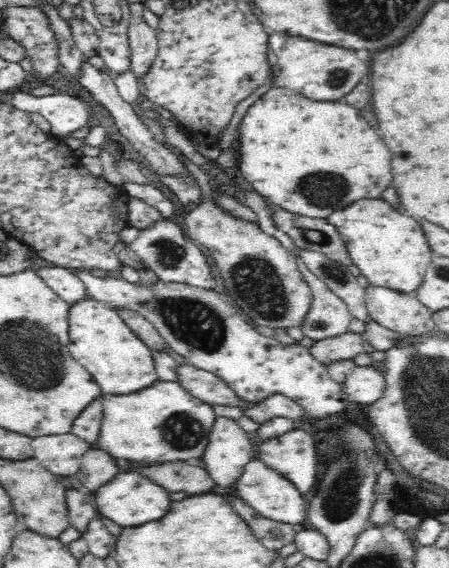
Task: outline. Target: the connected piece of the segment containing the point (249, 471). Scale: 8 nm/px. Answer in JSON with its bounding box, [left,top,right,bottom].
[231,459,307,524]

